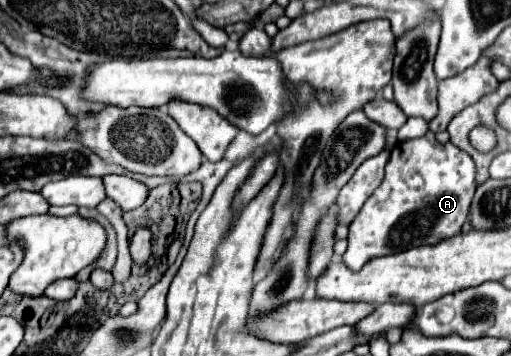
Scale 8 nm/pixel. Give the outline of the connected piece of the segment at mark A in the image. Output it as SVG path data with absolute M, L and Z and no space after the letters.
M434 132L398 142L390 150L386 176L350 224L348 250L342 260L360 270L366 260L396 254L424 244L438 244L460 232L476 188L476 164L470 154L452 142L440 144Z

